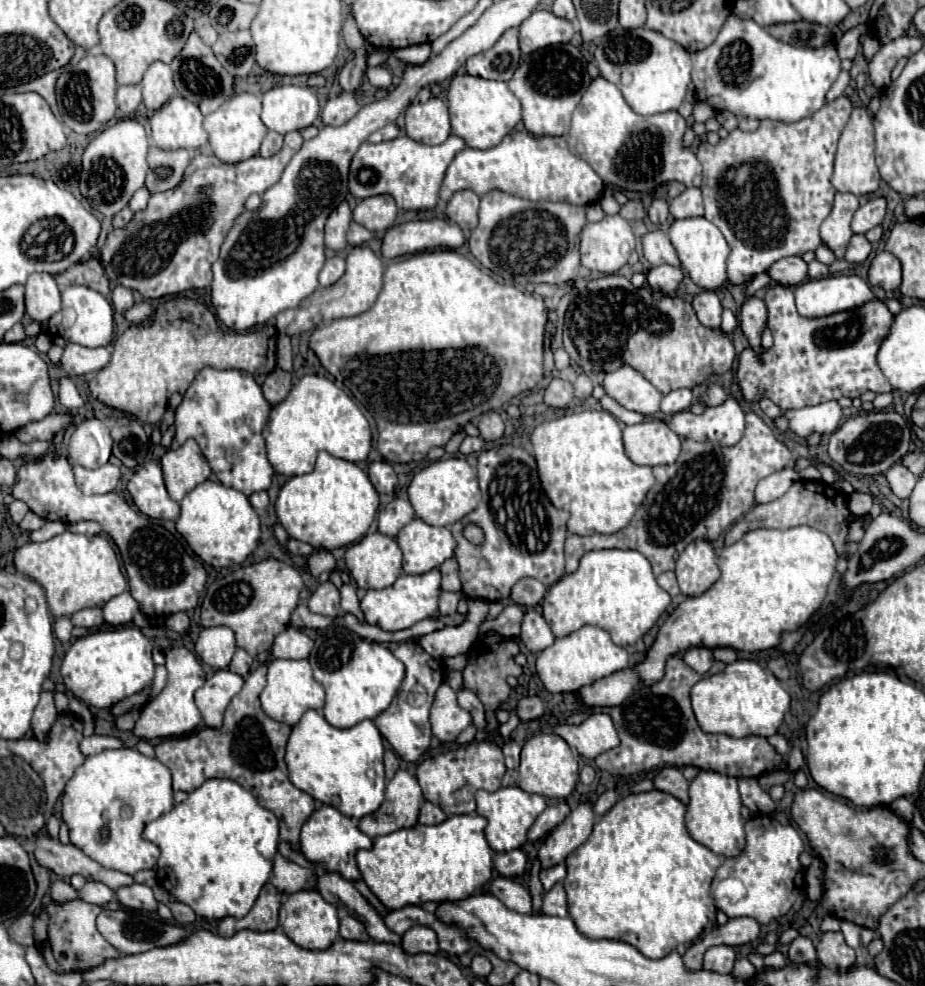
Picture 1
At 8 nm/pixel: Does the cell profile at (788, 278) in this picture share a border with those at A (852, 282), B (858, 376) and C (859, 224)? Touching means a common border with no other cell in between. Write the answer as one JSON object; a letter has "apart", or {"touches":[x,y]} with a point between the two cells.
{"A":{"touches":[800,283]},"B":{"touches":[783,285]},"C":"apart"}

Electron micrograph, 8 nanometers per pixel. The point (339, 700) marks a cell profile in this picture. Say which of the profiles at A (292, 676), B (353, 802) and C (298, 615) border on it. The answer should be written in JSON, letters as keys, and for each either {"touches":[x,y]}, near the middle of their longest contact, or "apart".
{"A":{"touches":[317,682]},"B":{"touches":[343,727]},"C":{"touches":[324,628]}}

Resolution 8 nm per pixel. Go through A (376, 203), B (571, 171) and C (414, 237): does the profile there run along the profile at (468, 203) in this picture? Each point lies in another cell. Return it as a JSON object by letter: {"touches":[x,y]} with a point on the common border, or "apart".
{"A":"apart","B":{"touches":[464,189]},"C":{"touches":[455,223]}}

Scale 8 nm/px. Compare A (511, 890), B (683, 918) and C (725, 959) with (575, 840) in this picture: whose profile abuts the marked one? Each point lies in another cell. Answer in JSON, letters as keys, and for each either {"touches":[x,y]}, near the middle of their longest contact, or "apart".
{"A":"apart","B":{"touches":[581,843]},"C":"apart"}

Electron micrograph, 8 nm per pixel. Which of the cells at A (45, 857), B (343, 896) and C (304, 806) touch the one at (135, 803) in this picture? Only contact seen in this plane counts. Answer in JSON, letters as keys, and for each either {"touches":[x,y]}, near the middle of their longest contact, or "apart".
{"A":{"touches":[97,861]},"B":"apart","C":{"touches":[169,771]}}

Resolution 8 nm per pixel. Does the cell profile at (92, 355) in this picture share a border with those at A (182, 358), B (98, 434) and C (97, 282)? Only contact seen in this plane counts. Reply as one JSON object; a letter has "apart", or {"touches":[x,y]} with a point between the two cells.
{"A":{"touches":[106,364]},"B":"apart","C":"apart"}

